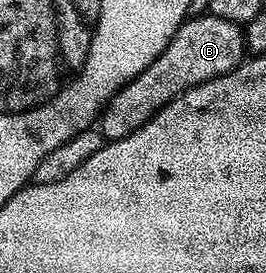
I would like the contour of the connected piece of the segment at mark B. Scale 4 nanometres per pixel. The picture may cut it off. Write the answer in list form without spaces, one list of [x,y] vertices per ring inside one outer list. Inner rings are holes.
[[[187,16],[161,55],[102,108],[96,128],[106,141],[119,141],[132,135],[132,131],[144,127],[148,119],[152,119],[165,105],[176,100],[185,89],[208,83],[242,64],[247,56],[243,26],[228,23],[228,19],[219,17],[194,16]]]

